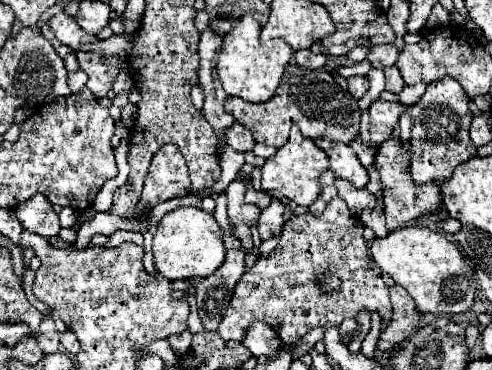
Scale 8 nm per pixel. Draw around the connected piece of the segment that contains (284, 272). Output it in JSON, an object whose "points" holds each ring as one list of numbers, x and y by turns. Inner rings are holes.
{"points":[[335,197,319,217,311,213,293,215,283,227,279,245,269,255,259,255,251,269,245,269,219,323,219,335,227,341,243,341,247,329,255,321,261,321,269,327,277,327,281,341,293,345,307,331,341,325,343,319,357,317,359,311,377,311,383,325,393,317,389,289,385,281,369,269,363,223,347,209,341,197],[319,273,337,275,341,279,341,289,333,295,325,295,317,283]]}

